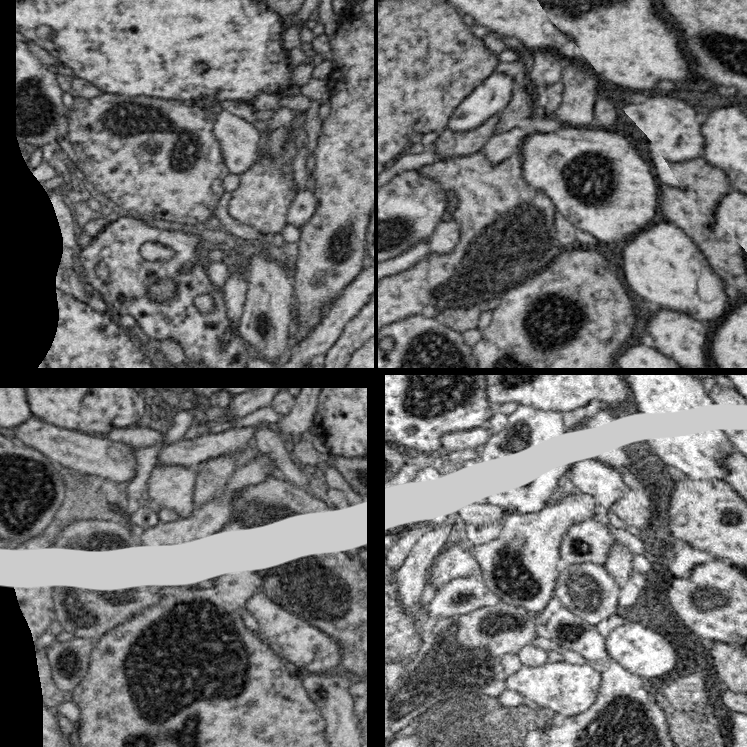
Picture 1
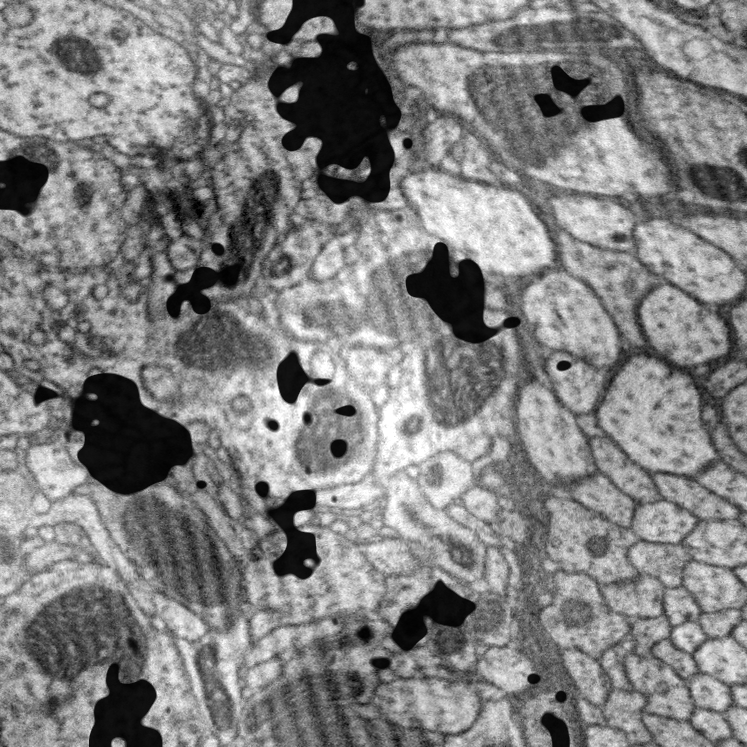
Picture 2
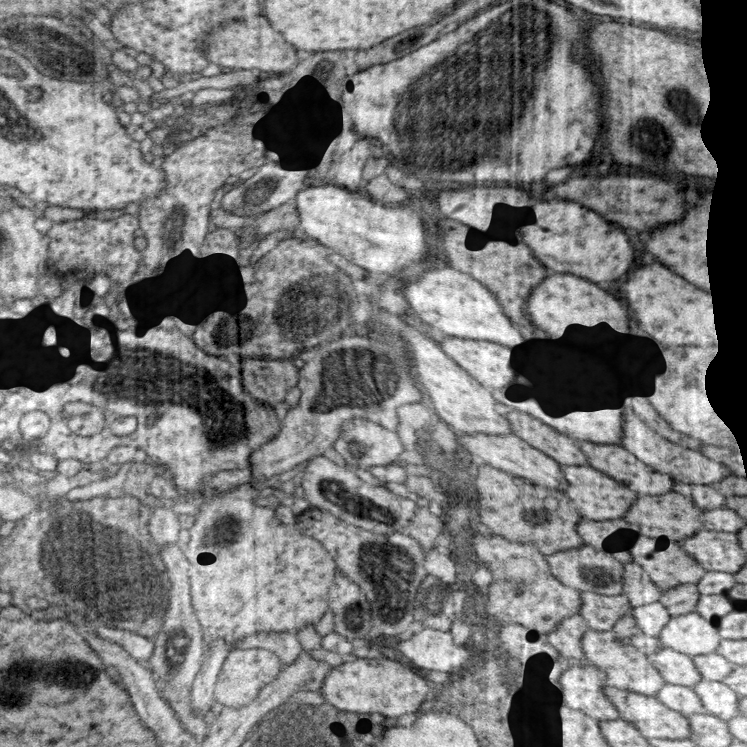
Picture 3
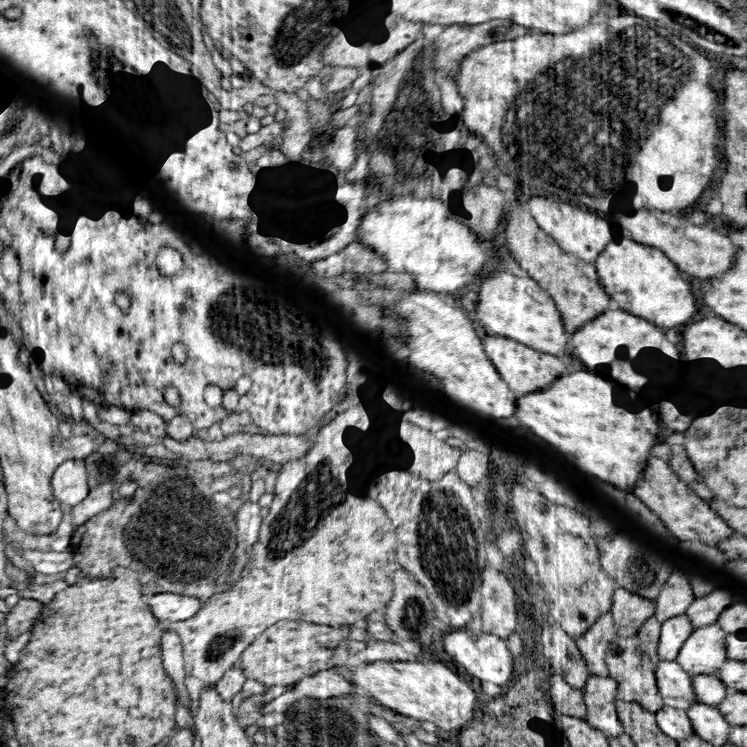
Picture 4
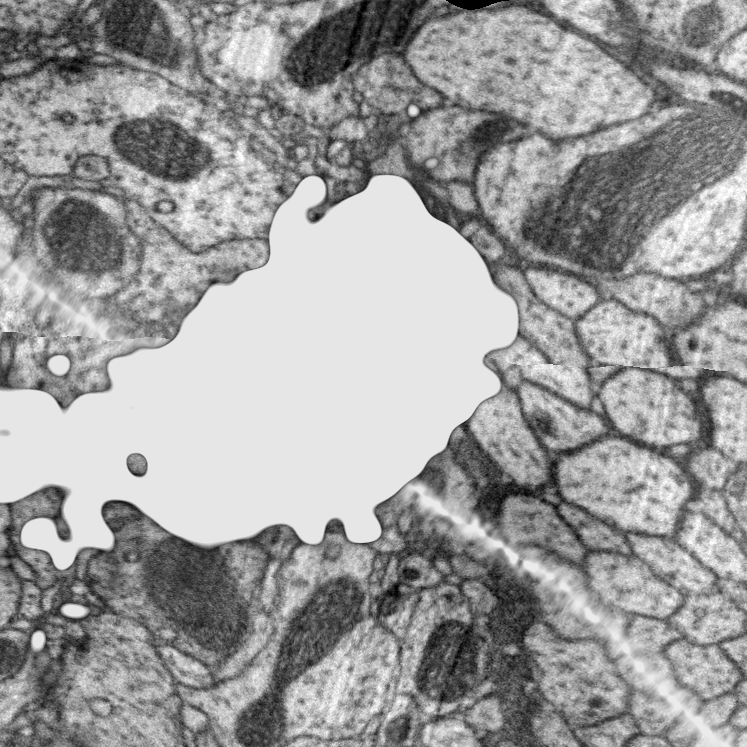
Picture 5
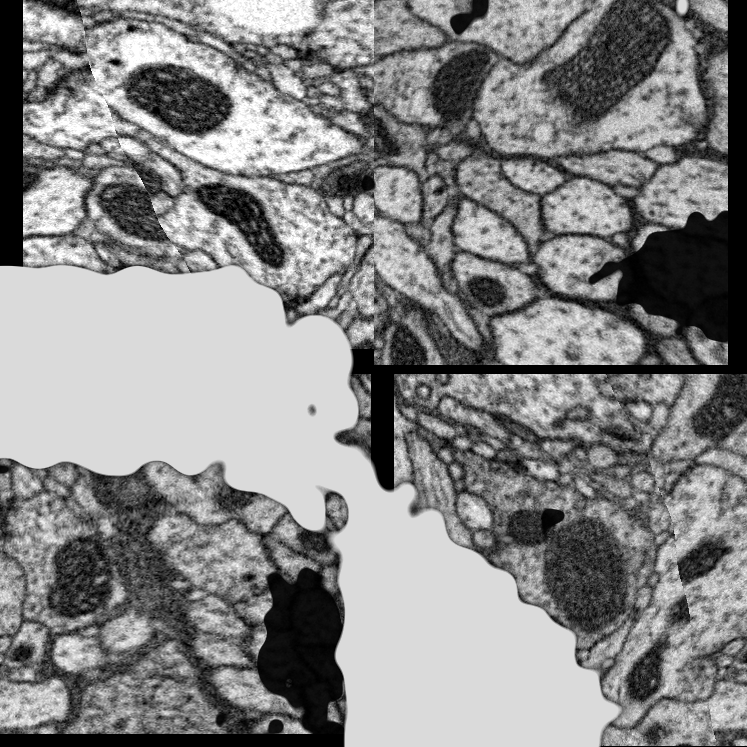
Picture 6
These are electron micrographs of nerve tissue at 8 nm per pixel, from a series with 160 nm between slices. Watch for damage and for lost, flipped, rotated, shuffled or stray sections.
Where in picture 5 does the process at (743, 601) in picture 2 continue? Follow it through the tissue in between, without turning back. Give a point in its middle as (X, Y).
(708, 668)

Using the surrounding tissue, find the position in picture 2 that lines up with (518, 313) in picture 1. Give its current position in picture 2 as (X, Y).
(431, 355)

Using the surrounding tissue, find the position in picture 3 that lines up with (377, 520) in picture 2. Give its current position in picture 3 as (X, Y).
(304, 497)

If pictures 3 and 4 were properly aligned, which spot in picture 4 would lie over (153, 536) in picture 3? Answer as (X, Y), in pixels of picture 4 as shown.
(242, 510)

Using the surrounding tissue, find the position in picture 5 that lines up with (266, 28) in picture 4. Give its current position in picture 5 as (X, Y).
(285, 43)

